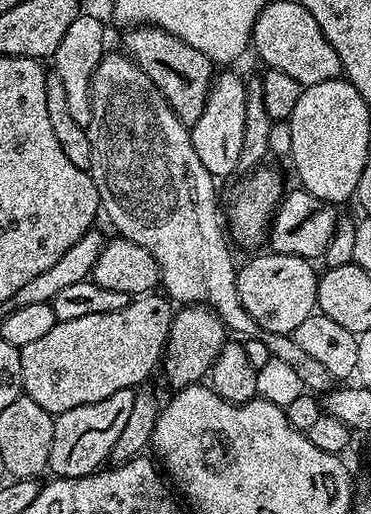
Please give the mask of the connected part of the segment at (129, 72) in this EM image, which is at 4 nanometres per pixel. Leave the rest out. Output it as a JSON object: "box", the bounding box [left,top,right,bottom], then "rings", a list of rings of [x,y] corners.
{"box":[87,50,333,393],"rings":[[[110,50],[101,58],[89,86],[91,121],[87,130],[91,141],[91,165],[88,173],[97,186],[104,218],[106,215],[113,222],[117,230],[114,232],[120,238],[135,241],[135,245],[143,245],[143,249],[155,257],[157,267],[161,270],[160,286],[174,304],[204,304],[216,312],[232,334],[233,331],[237,334],[234,336],[260,338],[263,345],[267,345],[272,358],[286,362],[291,365],[291,369],[295,369],[295,373],[299,373],[299,381],[303,381],[306,392],[324,393],[333,390],[333,375],[327,373],[327,369],[323,369],[315,357],[299,349],[292,335],[262,331],[255,317],[251,317],[251,313],[247,313],[243,307],[243,301],[239,301],[239,267],[236,262],[233,264],[233,255],[229,252],[231,243],[222,216],[221,219],[217,216],[217,187],[213,184],[216,183],[215,176],[203,169],[203,161],[199,161],[199,153],[195,153],[195,145],[189,136],[190,128],[173,112],[151,77],[147,77],[147,73],[143,73],[141,66],[130,59],[128,54],[118,51]]]}

